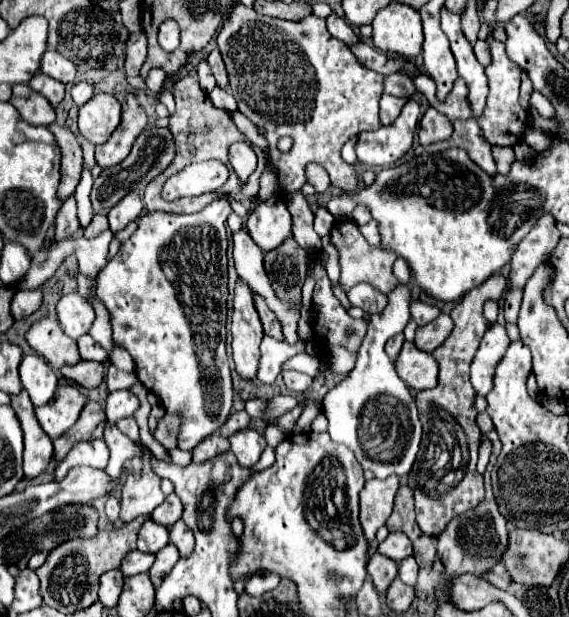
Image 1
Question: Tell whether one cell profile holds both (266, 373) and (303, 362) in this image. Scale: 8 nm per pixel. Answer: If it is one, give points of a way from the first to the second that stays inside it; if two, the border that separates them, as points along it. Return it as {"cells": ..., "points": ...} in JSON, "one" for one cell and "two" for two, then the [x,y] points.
{"cells":"two","points":[[281,373],[282,366],[284,363],[286,363],[295,355],[304,352]]}

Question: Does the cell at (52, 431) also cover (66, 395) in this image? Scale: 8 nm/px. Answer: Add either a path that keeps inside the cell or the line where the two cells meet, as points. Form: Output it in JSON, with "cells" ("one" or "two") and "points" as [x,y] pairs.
{"cells":"one","points":[[62,418]]}

